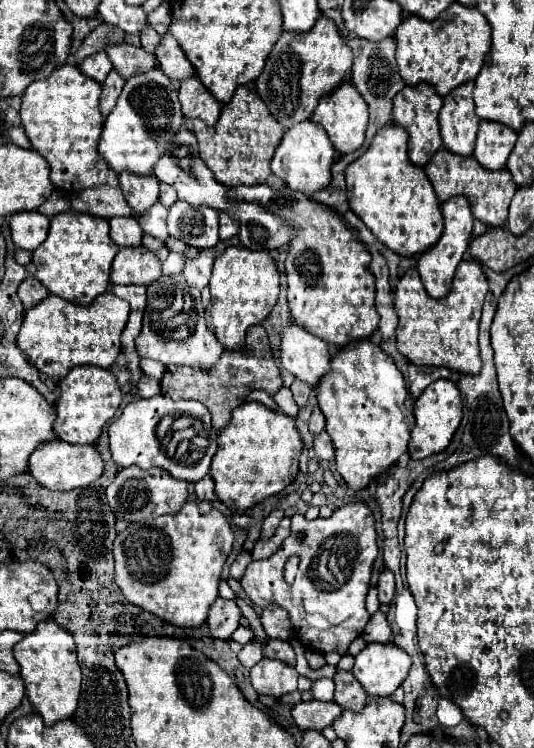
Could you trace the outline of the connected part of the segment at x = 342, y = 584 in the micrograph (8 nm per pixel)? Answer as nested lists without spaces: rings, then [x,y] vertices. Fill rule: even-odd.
[[[351,502],[343,508],[337,508],[333,516],[329,518],[315,518],[307,520],[301,514],[295,514],[291,518],[291,534],[281,542],[277,552],[265,560],[251,562],[247,566],[245,576],[241,578],[241,584],[247,592],[247,598],[261,608],[267,604],[279,604],[289,612],[293,632],[295,636],[311,650],[317,650],[321,654],[337,652],[337,654],[347,654],[349,644],[363,634],[365,624],[369,622],[369,612],[365,608],[365,598],[369,592],[369,578],[371,578],[371,568],[373,560],[377,558],[377,534],[375,534],[375,520],[371,510],[363,502]],[[291,554],[299,554],[301,564],[295,576],[293,584],[287,584],[283,578],[283,568],[285,562]]]

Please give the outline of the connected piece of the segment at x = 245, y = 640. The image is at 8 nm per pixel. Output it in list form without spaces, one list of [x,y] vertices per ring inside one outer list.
[[[239,626],[239,628],[233,632],[231,638],[233,638],[235,642],[239,642],[241,646],[245,646],[245,644],[249,644],[249,642],[255,642],[255,632],[253,632],[251,626]]]

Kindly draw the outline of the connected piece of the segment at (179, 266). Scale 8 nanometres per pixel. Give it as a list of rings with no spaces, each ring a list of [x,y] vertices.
[[[169,250],[169,256],[167,256],[167,260],[165,260],[165,264],[163,264],[163,272],[165,274],[179,274],[179,272],[183,272],[183,266],[185,266],[185,252],[173,252],[173,250]]]

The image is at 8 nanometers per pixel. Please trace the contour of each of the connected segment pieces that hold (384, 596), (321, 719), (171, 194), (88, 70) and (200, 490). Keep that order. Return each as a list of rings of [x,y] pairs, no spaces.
[[[387,568],[379,574],[377,590],[379,590],[379,602],[381,604],[391,604],[393,602],[393,596],[395,596],[395,578],[393,578],[393,572],[389,572]]]
[[[309,700],[309,702],[299,702],[293,706],[291,716],[295,724],[305,732],[305,730],[323,730],[325,726],[333,724],[337,716],[341,716],[343,708],[335,702],[319,702],[319,700]]]
[[[161,184],[161,192],[159,192],[159,200],[169,208],[175,200],[177,200],[177,192],[175,192],[175,188],[173,186],[169,186],[169,184]]]
[[[101,50],[101,52],[91,54],[91,56],[87,56],[85,60],[81,60],[81,62],[79,62],[79,70],[81,70],[85,76],[91,76],[93,80],[101,82],[101,80],[105,80],[105,76],[107,76],[109,70],[111,70],[111,60],[109,60],[109,56]]]
[[[207,474],[205,478],[201,478],[199,482],[195,482],[195,494],[199,500],[213,500],[215,492],[213,492],[213,480]]]

